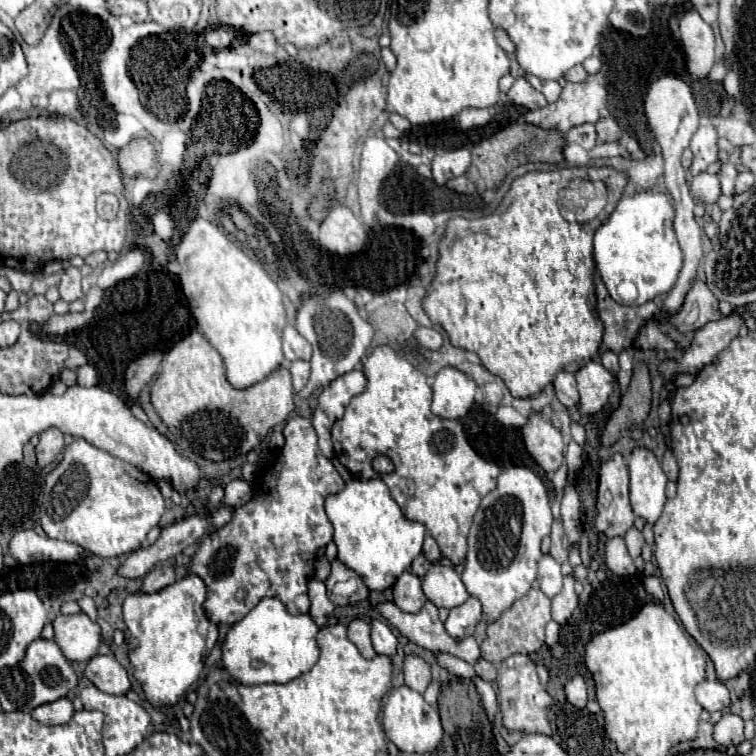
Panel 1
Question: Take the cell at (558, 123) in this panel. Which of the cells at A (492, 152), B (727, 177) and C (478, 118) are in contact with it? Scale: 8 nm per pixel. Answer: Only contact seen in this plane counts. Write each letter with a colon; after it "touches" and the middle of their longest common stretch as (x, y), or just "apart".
A: touches (545, 128)
B: apart
C: apart

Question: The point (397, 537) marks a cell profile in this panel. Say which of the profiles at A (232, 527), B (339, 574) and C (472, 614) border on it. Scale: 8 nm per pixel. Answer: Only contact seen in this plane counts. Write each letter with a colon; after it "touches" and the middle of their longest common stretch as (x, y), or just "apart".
A: touches (325, 510)
B: touches (347, 566)
C: apart

